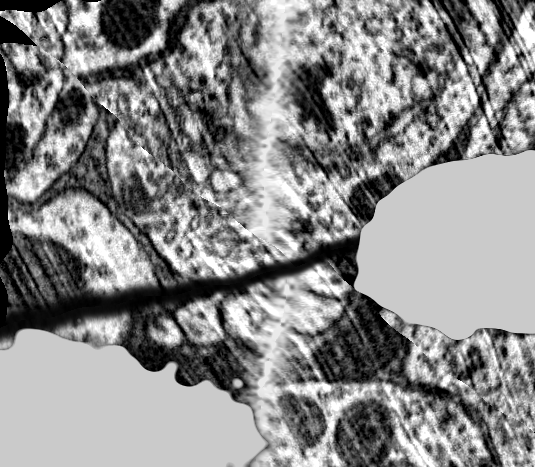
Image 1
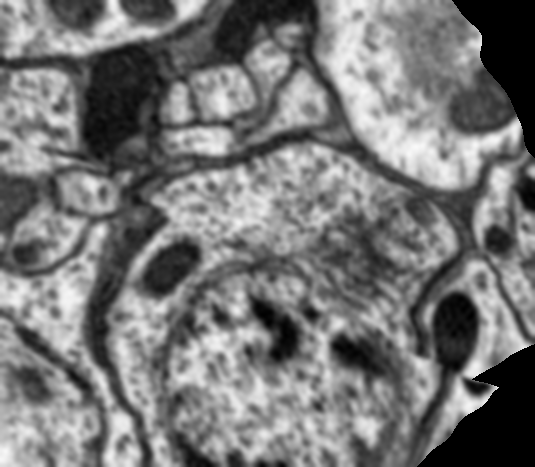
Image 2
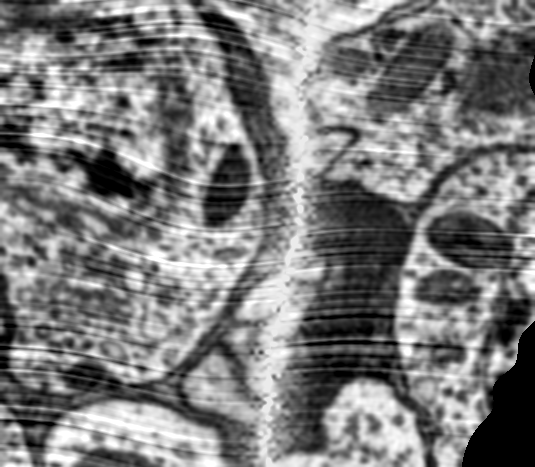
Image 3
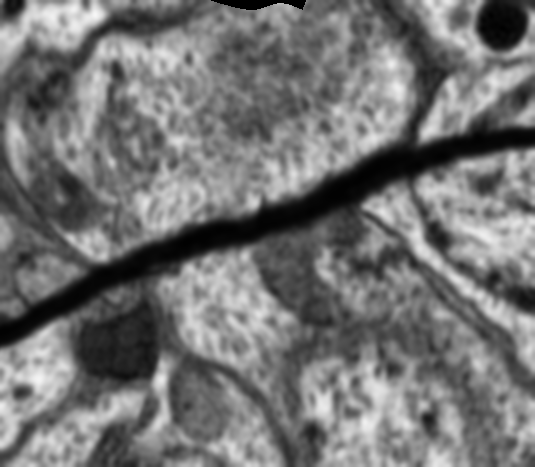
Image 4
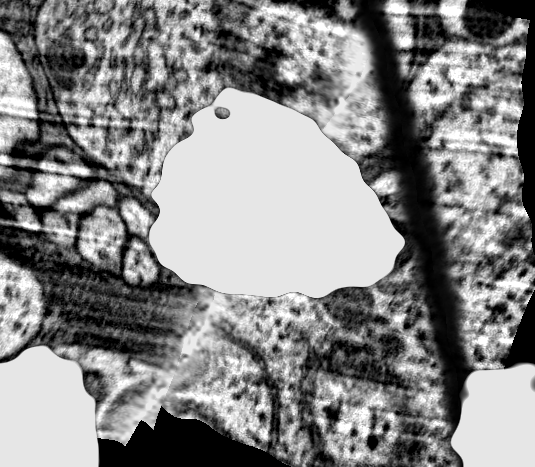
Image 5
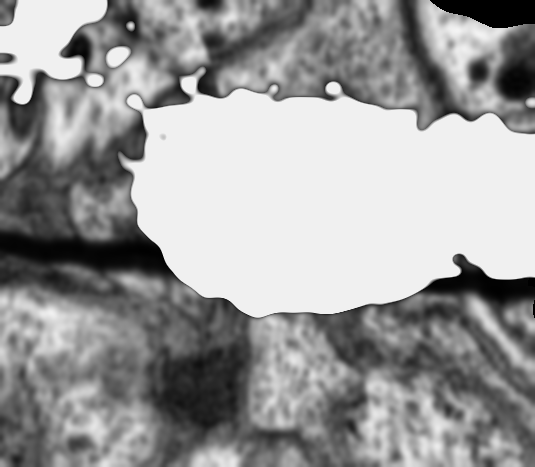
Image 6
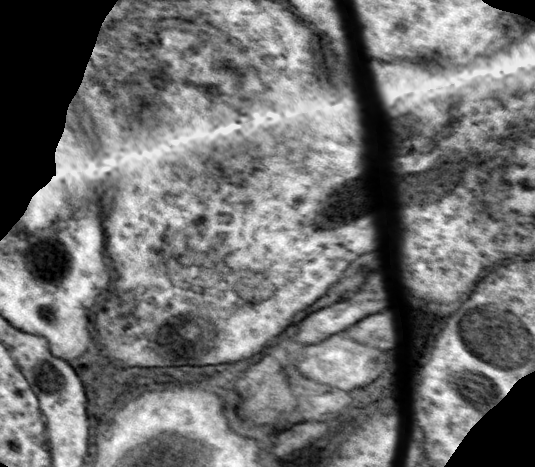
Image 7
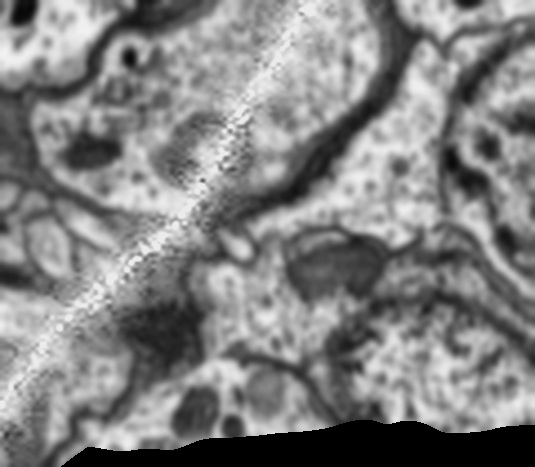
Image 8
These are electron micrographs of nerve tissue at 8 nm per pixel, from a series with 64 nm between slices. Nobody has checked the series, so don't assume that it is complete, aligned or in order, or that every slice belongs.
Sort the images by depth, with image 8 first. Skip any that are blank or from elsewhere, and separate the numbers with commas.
8, 6, 4, 7, 5, 3, 1, 2

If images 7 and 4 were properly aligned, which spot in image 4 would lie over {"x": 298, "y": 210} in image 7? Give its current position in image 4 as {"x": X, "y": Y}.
{"x": 198, "y": 214}

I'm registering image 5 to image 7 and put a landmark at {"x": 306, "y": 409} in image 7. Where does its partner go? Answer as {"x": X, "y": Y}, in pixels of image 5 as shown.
{"x": 42, "y": 202}

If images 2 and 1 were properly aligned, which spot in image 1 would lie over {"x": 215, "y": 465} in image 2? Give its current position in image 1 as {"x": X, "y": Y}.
{"x": 435, "y": 0}

